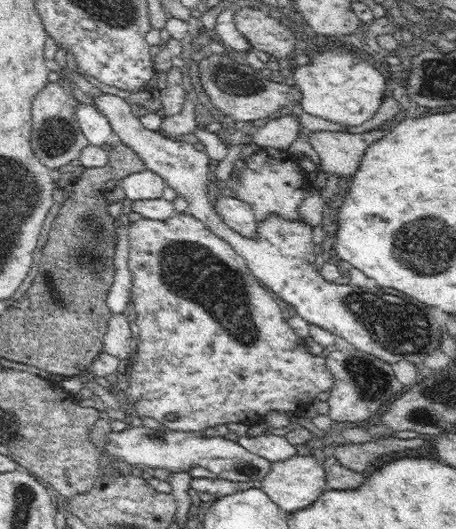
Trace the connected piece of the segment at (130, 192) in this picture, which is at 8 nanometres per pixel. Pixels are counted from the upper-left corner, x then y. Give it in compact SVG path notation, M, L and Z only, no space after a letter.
M150 169L129 174L120 180L120 186L130 200L154 200L162 198L166 181Z

